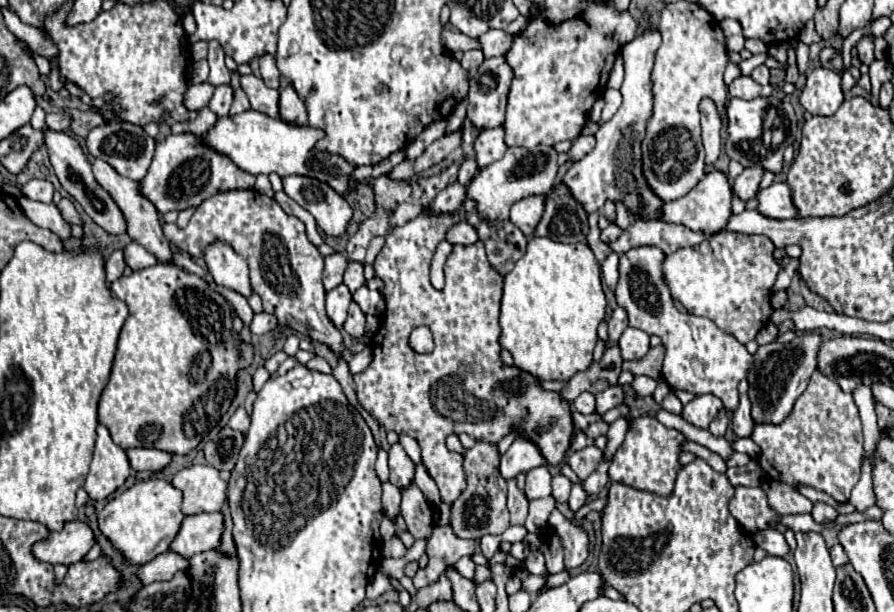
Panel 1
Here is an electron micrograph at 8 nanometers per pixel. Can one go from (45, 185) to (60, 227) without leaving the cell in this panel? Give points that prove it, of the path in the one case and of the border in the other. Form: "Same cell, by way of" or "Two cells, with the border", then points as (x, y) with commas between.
Two cells, with the border (24, 197), (30, 198), (31, 200), (36, 200), (37, 202), (44, 202), (45, 204), (53, 203)

